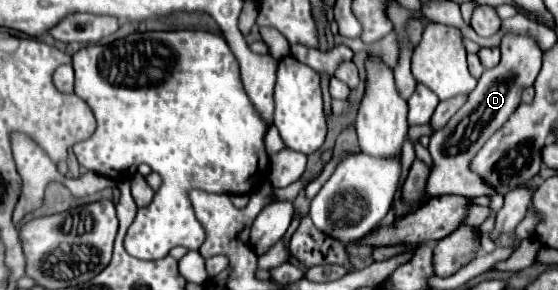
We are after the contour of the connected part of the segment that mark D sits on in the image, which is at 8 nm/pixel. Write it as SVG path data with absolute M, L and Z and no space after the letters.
M506 36L502 40L502 60L498 66L486 70L482 74L482 78L478 80L478 86L470 92L468 102L446 122L446 126L442 126L440 130L436 130L430 136L430 156L432 156L432 168L430 168L430 176L428 176L428 184L426 184L426 198L420 202L426 204L430 198L438 198L438 196L446 196L446 194L458 194L458 196L488 196L490 198L490 218L486 218L486 222L482 224L482 232L484 238L488 238L488 234L494 230L494 222L496 222L496 214L502 208L502 194L498 194L498 190L494 186L488 186L476 172L470 170L470 158L474 158L478 154L478 150L486 144L486 140L496 134L506 120L516 112L516 108L520 106L520 96L524 92L524 88L532 86L538 72L540 72L540 64L542 64L542 50L536 46L536 42L532 38L526 36Z

